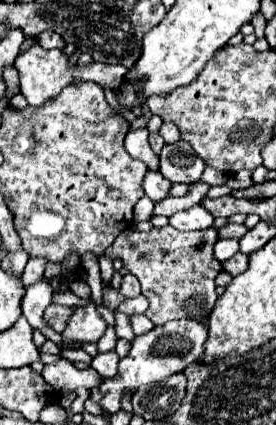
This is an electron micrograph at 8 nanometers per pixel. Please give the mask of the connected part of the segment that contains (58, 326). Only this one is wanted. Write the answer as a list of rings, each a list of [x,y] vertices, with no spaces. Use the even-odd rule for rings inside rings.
[[[49,304],[45,314],[43,314],[43,320],[47,326],[51,326],[55,332],[63,332],[65,328],[65,320],[73,314],[73,308],[67,308],[67,306],[57,306],[57,304]]]

